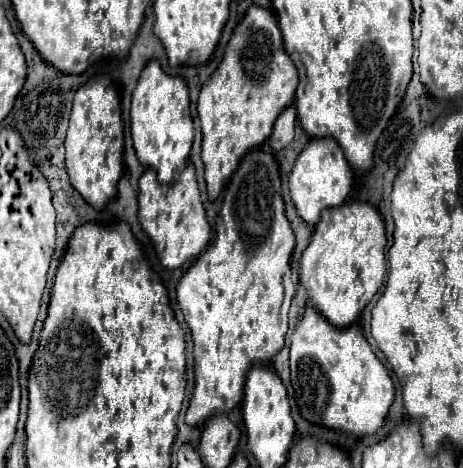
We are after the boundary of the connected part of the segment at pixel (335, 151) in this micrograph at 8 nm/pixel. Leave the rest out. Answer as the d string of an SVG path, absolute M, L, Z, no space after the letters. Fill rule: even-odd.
M311 139L307 147L299 153L293 171L289 173L289 191L297 215L307 223L315 225L319 215L327 207L339 207L347 199L353 185L353 169L345 161L343 151L333 139Z

